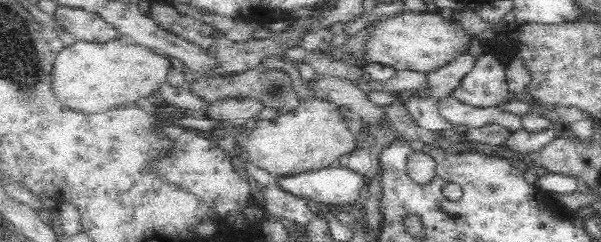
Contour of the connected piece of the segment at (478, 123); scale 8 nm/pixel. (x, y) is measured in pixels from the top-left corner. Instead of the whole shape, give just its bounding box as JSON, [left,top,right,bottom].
[438,97,522,132]

